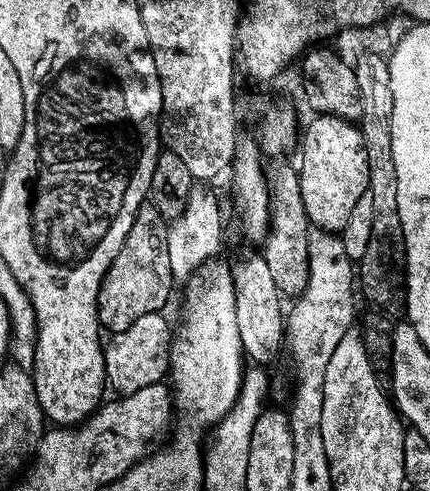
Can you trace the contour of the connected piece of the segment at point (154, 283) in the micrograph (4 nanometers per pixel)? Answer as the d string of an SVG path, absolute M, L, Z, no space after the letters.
M149 200L142 202L134 217L116 260L108 268L98 293L98 321L103 331L119 334L140 320L140 316L157 314L170 298L170 289L176 286L168 260L168 220Z

